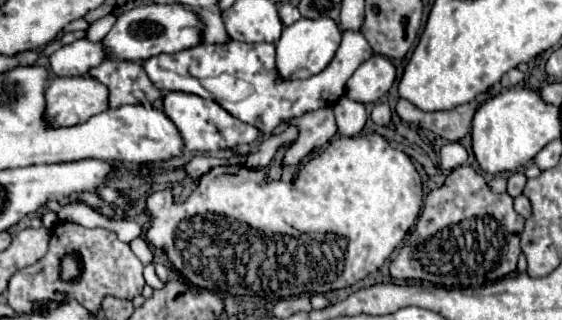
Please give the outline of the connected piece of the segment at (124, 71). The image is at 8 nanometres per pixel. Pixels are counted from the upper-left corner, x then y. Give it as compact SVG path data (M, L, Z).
M104 59L90 71L90 75L110 89L110 107L142 103L144 99L152 103L162 97L162 93L148 79L142 63L136 61Z

